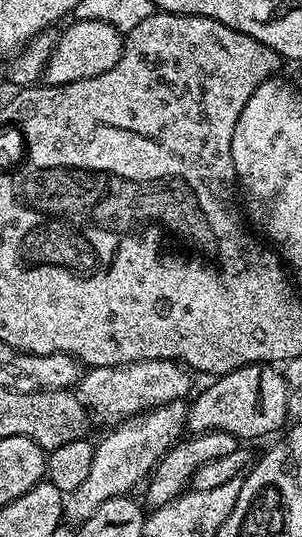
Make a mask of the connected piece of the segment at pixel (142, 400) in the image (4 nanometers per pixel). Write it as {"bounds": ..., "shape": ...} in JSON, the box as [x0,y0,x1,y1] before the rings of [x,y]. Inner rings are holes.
{"bounds":[78,359,193,421],"shape":[[[147,359],[117,367],[87,368],[78,384],[78,394],[93,416],[123,421],[175,399],[187,400],[193,394],[192,378],[193,372],[175,359]]]}

